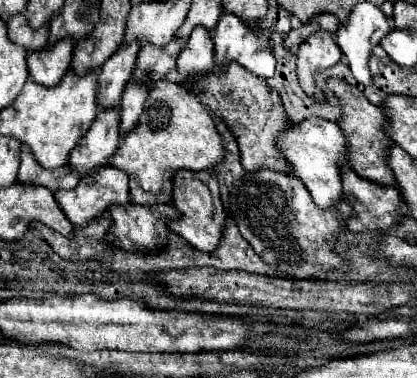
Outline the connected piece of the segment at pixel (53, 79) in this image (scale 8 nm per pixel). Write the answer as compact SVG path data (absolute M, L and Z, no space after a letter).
M58 42L54 50L44 48L38 52L30 52L26 62L32 82L46 88L58 86L64 74L70 70L72 50L74 50L74 42Z

